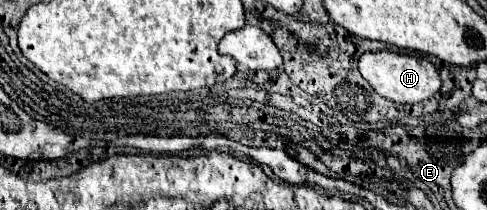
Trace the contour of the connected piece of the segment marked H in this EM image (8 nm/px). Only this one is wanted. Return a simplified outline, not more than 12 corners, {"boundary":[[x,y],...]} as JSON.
{"boundary":[[392,51],[358,61],[372,89],[396,103],[438,93],[438,69],[426,57]]}

